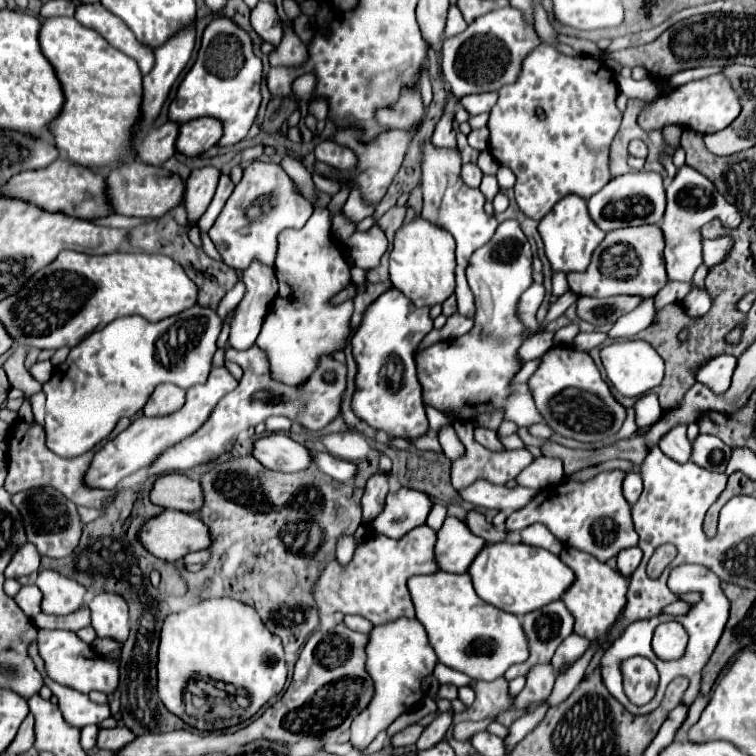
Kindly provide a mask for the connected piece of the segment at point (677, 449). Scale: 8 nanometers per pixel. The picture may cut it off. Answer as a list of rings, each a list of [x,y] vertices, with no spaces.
[[[679,425],[679,427],[673,427],[659,443],[659,449],[667,455],[667,457],[678,463],[686,463],[691,457],[691,443],[685,435],[687,427],[685,425]]]

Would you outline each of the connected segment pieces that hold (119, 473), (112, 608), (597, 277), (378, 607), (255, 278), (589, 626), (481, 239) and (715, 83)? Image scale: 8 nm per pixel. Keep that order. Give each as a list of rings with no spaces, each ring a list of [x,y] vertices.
[[[215,367],[211,369],[211,375],[207,379],[207,383],[191,387],[187,391],[187,401],[181,407],[181,411],[175,411],[173,415],[165,415],[161,419],[147,419],[145,415],[137,417],[123,433],[119,433],[115,439],[107,441],[91,459],[89,469],[83,477],[85,487],[91,489],[105,489],[105,491],[115,491],[119,487],[119,483],[133,475],[135,471],[139,471],[141,467],[147,467],[161,451],[165,451],[167,447],[171,447],[173,443],[179,443],[181,439],[193,435],[213,413],[215,405],[237,387],[235,377],[229,373],[227,367]]]
[[[103,591],[95,595],[87,607],[91,609],[91,625],[97,637],[113,637],[125,641],[129,635],[129,605],[121,595]]]
[[[659,225],[623,227],[609,231],[601,245],[593,251],[591,263],[583,273],[569,273],[569,289],[581,297],[613,297],[613,295],[639,295],[655,297],[665,285],[665,263],[663,263],[665,237]]]
[[[429,525],[413,529],[399,541],[381,535],[369,535],[369,539],[355,551],[353,561],[347,567],[339,567],[337,561],[331,561],[321,573],[321,579],[315,583],[319,615],[325,617],[335,611],[341,611],[343,615],[361,615],[373,625],[385,625],[401,617],[413,619],[415,609],[411,593],[407,589],[407,581],[413,575],[439,571],[435,559],[435,543],[437,531],[433,531]]]
[[[253,259],[253,263],[243,271],[245,297],[233,309],[229,345],[245,351],[255,345],[259,331],[263,327],[269,303],[277,295],[277,279],[271,265]]]
[[[565,547],[559,557],[569,569],[573,569],[577,577],[573,587],[563,595],[563,603],[575,617],[575,633],[581,637],[587,637],[589,641],[601,639],[607,633],[607,629],[615,623],[621,609],[625,607],[627,579],[621,577],[615,569],[611,569],[607,563],[601,563],[593,555],[585,551],[577,551],[573,547]]]
[[[431,141],[421,145],[421,187],[423,187],[423,211],[421,215],[437,225],[441,225],[443,229],[447,229],[453,239],[457,241],[457,287],[455,287],[455,295],[457,295],[457,305],[459,305],[459,313],[465,317],[473,317],[475,305],[473,305],[473,293],[467,285],[465,279],[465,267],[469,257],[473,255],[475,249],[479,249],[481,245],[485,245],[493,233],[497,231],[497,219],[491,219],[483,205],[485,205],[485,197],[479,189],[467,187],[461,179],[461,153],[457,147],[433,147]]]
[[[709,75],[699,81],[689,81],[673,91],[673,95],[661,95],[639,115],[639,125],[643,129],[659,129],[663,125],[681,123],[687,129],[695,129],[699,133],[715,133],[725,129],[739,115],[739,99],[737,93],[729,87],[729,81],[723,75]]]

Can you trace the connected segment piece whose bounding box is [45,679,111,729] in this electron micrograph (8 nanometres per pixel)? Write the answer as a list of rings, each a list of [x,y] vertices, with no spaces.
[[[45,679],[45,685],[59,699],[59,709],[63,713],[63,719],[71,727],[81,729],[85,725],[99,725],[103,719],[107,719],[111,715],[109,705],[97,705],[85,693],[73,691],[69,687],[61,687],[49,679]]]

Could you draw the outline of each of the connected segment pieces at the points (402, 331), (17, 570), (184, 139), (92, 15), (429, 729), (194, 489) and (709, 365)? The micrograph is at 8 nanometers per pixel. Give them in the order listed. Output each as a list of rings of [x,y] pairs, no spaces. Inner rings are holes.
[[[389,287],[367,307],[351,337],[351,351],[357,363],[351,409],[363,423],[387,433],[387,437],[415,441],[429,431],[413,355],[431,329],[429,307],[415,307],[397,287]]]
[[[27,543],[25,547],[21,547],[21,551],[17,551],[17,555],[13,555],[13,563],[9,563],[9,567],[5,569],[5,577],[7,579],[19,579],[25,575],[31,575],[39,569],[39,553],[37,549]]]
[[[199,117],[191,119],[181,125],[177,137],[177,151],[193,157],[201,155],[223,137],[223,125],[219,119],[213,117]]]
[[[89,3],[89,5],[77,5],[75,11],[75,19],[85,25],[95,29],[97,33],[101,33],[103,39],[107,39],[115,49],[123,51],[125,55],[133,57],[141,69],[143,75],[147,75],[153,69],[153,49],[149,45],[143,45],[135,39],[135,35],[129,31],[129,27],[125,27],[125,23],[113,15],[111,11],[107,11],[101,3]]]
[[[451,711],[439,713],[439,715],[423,729],[419,741],[415,743],[417,749],[429,749],[429,747],[433,747],[435,743],[439,743],[439,741],[445,737],[445,731],[449,729],[451,721],[453,721],[453,713],[451,713]]]
[[[181,473],[161,475],[151,491],[153,503],[185,513],[199,513],[203,507],[201,483]]]
[[[719,355],[709,359],[699,371],[697,371],[697,381],[705,383],[707,387],[711,387],[715,393],[721,393],[729,387],[731,383],[731,375],[737,363],[736,357],[733,355]]]

